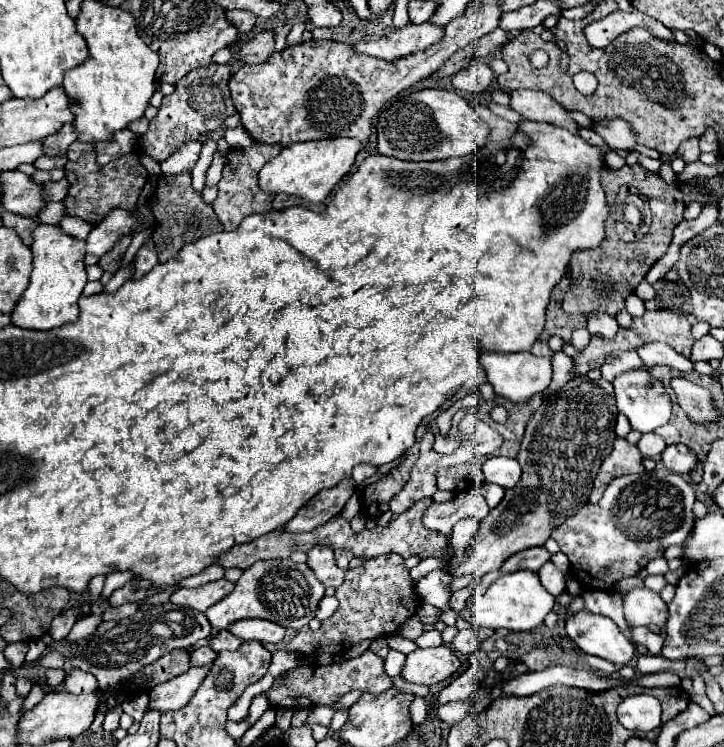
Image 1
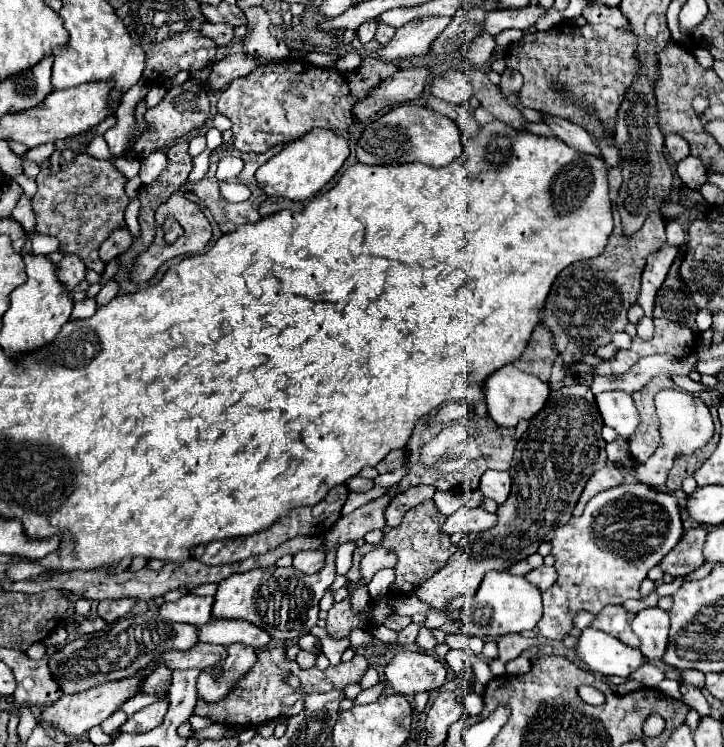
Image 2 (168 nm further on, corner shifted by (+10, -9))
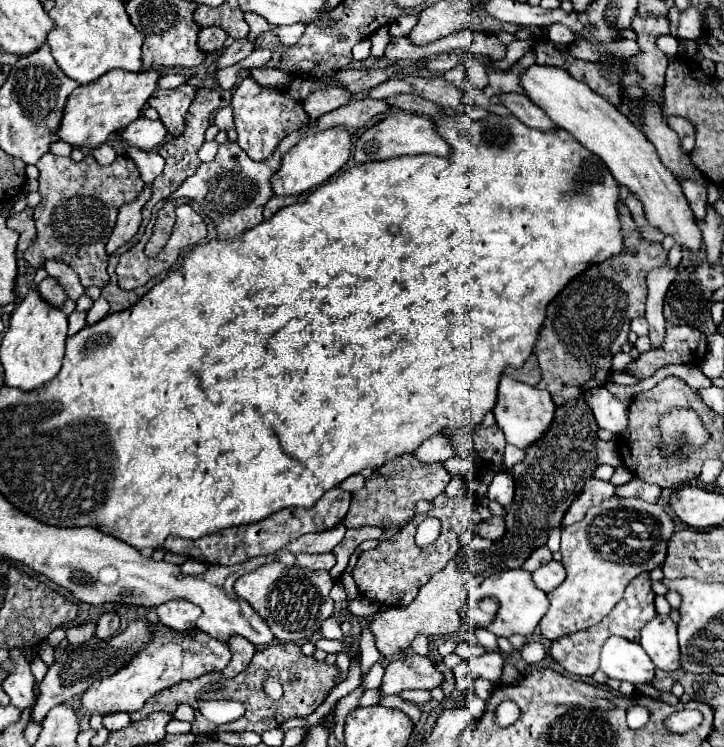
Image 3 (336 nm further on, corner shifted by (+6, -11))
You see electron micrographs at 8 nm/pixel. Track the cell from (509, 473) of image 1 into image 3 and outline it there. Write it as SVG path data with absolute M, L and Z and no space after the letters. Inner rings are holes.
M498 472L488 486L488 498L500 502L502 506L508 506L514 498L514 480L510 472Z

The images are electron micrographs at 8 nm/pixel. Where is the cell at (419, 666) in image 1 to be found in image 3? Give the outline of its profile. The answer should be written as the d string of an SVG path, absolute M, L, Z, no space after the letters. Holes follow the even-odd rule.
M404 652L394 662L386 666L386 674L382 678L380 690L384 694L400 694L402 690L432 690L440 686L444 680L442 672L430 662L426 656L418 656L414 652Z

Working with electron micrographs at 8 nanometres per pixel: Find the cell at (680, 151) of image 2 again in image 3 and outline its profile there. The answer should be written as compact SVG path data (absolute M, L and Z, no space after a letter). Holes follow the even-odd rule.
M670 116L668 126L680 136L684 152L692 152L692 148L694 148L694 126L686 118L680 118L680 116Z

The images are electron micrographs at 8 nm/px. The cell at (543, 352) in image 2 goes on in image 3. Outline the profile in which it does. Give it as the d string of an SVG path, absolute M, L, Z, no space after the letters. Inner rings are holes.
M532 356L532 358L530 358L524 366L520 366L518 370L506 368L504 374L516 378L518 382L526 382L526 384L532 384L532 386L536 386L536 384L540 382L540 370L538 370L538 364L536 364L536 356Z

